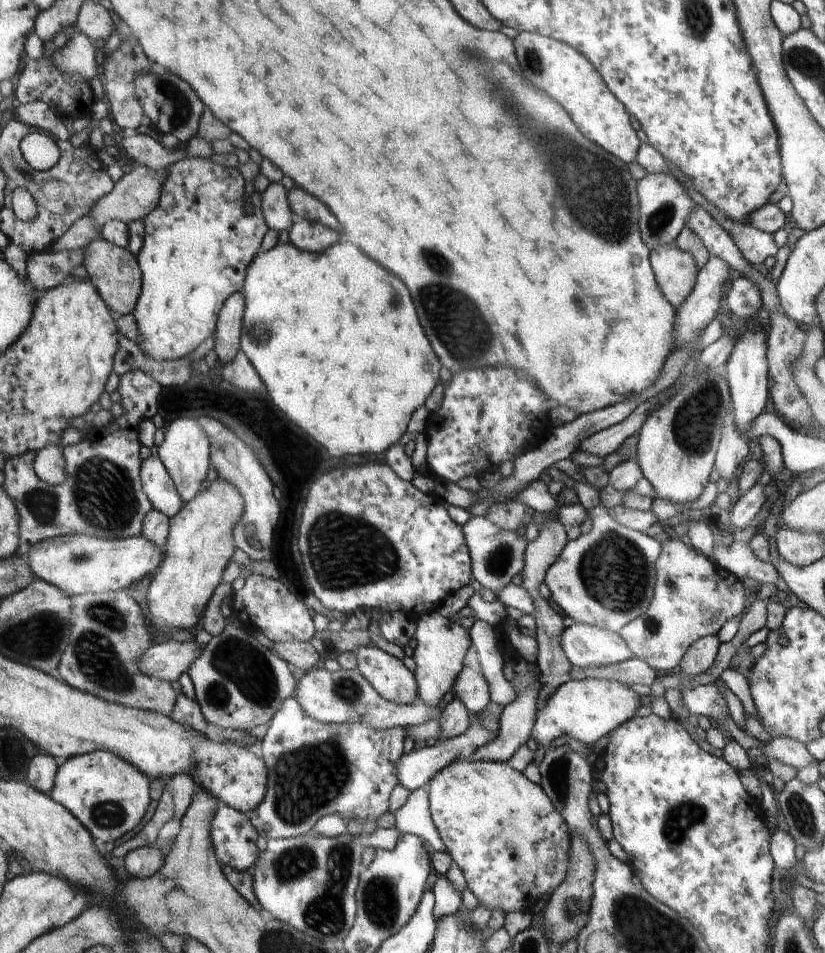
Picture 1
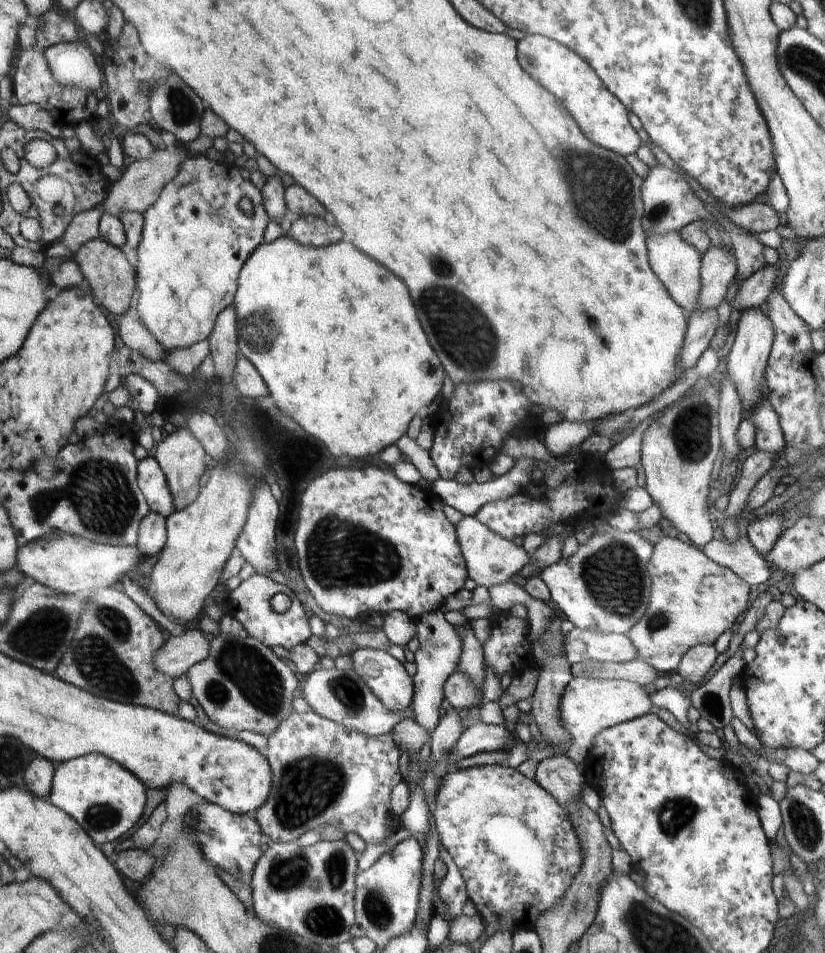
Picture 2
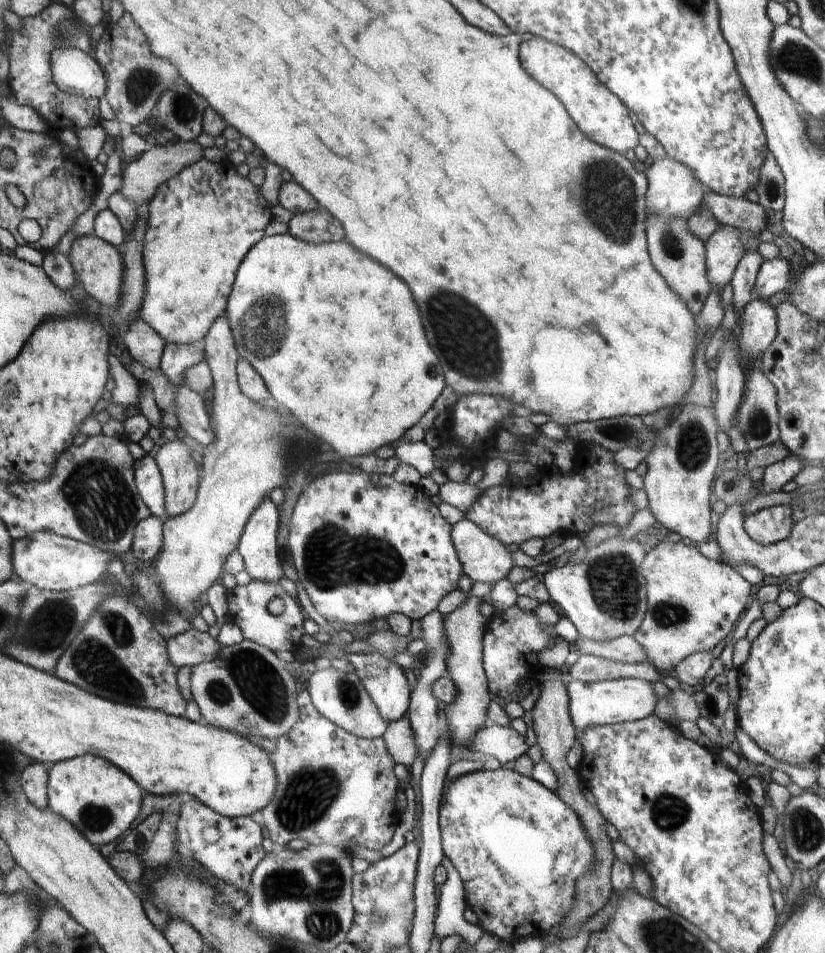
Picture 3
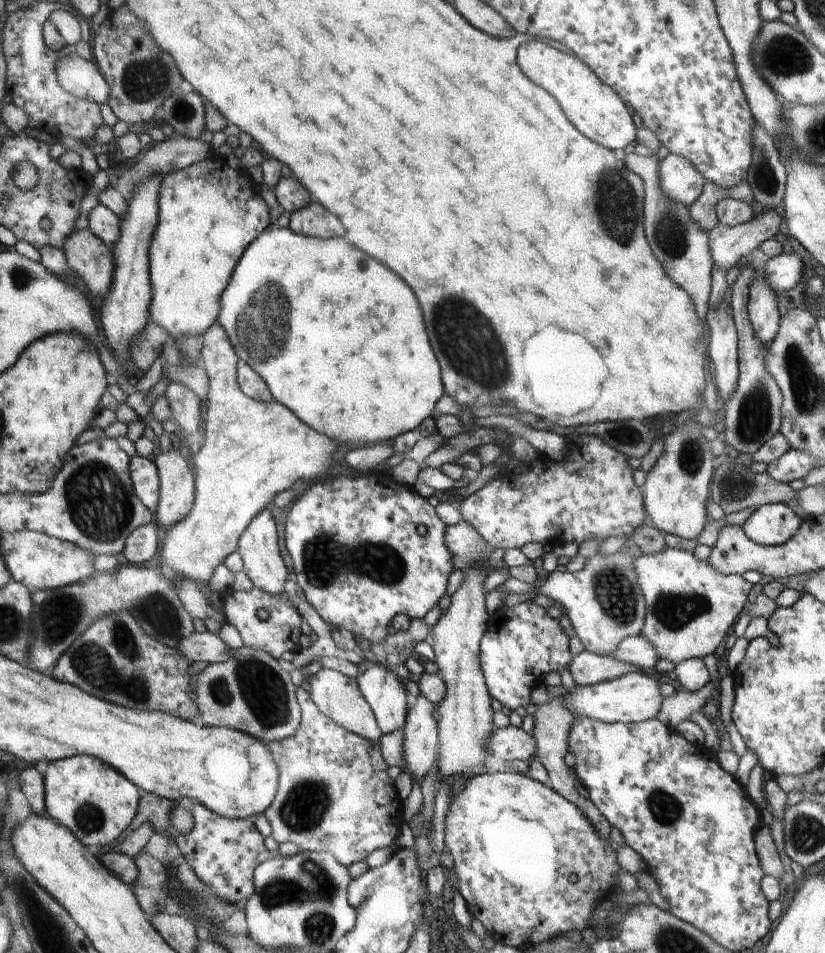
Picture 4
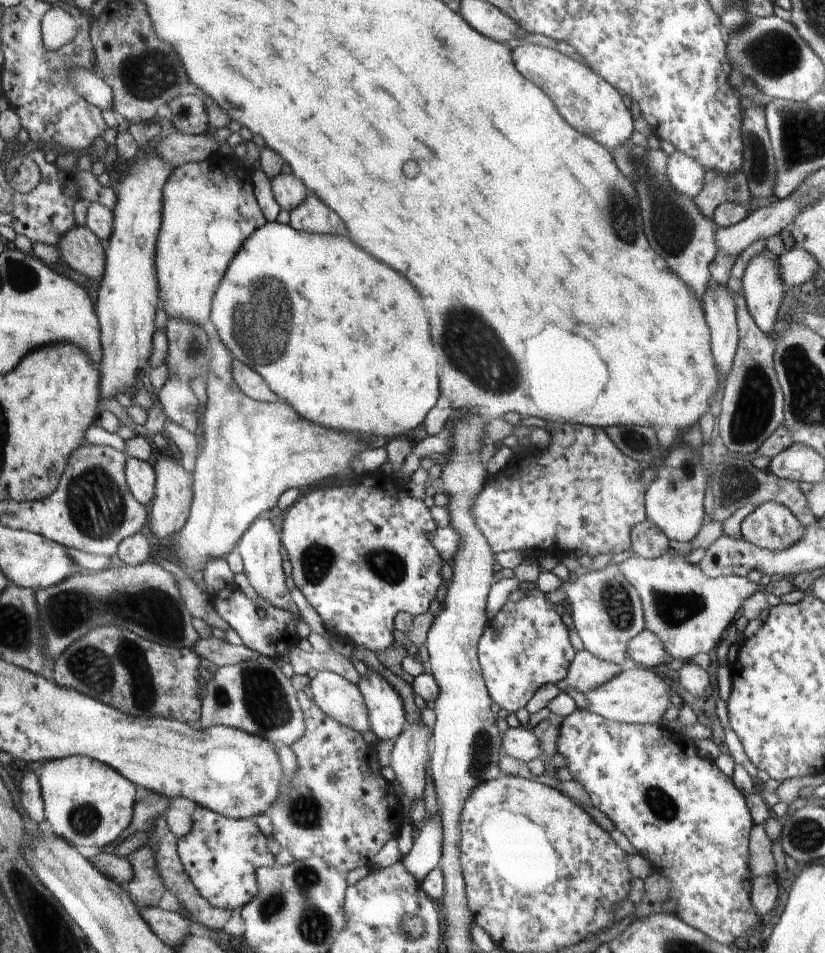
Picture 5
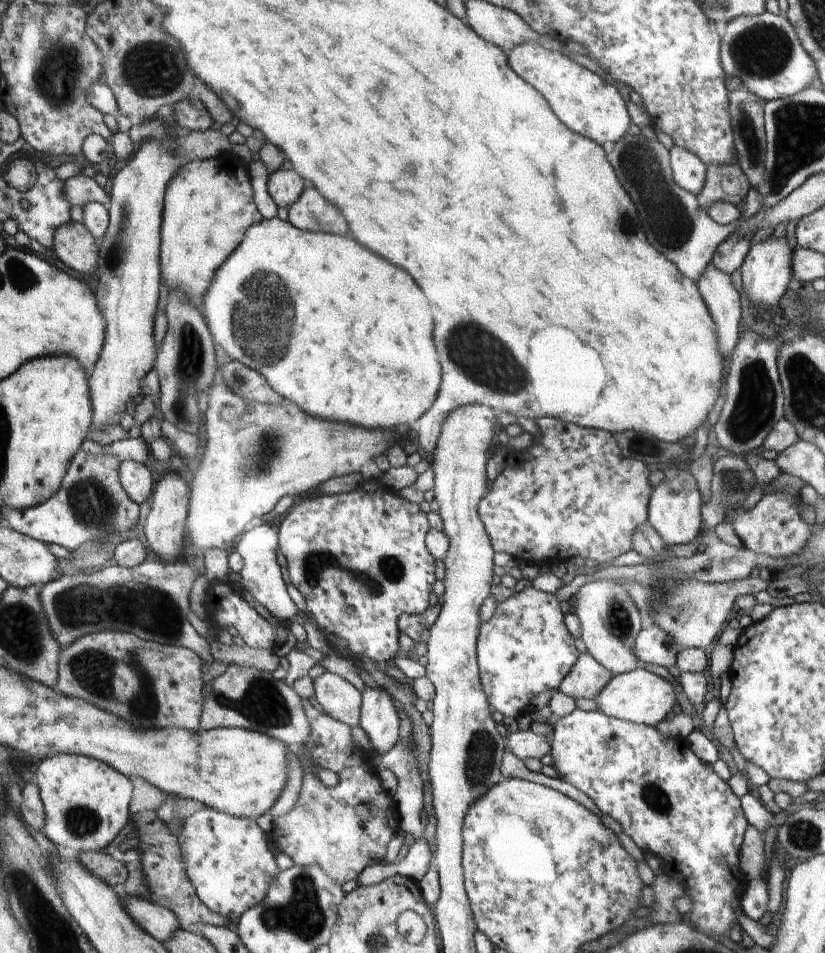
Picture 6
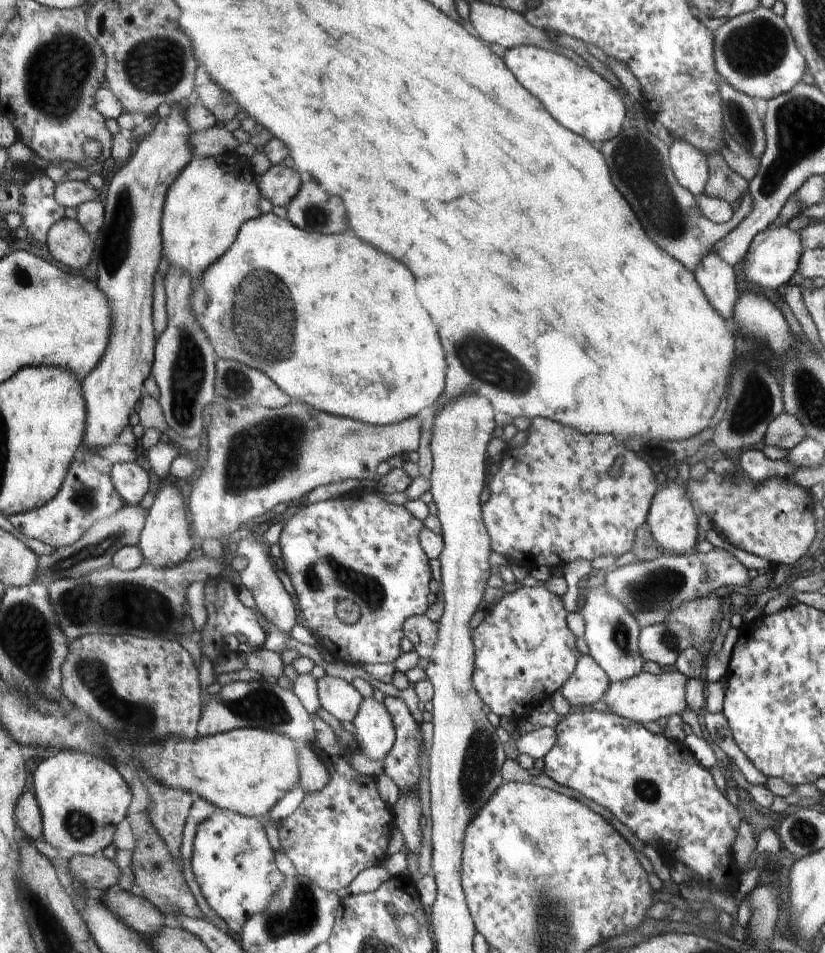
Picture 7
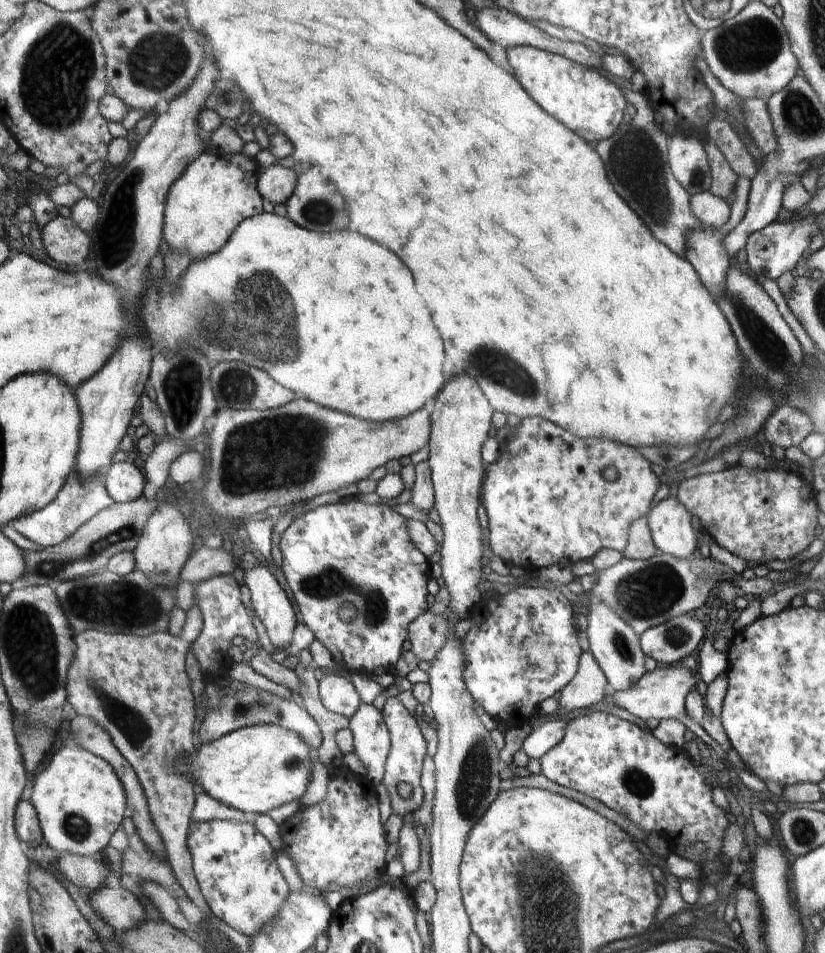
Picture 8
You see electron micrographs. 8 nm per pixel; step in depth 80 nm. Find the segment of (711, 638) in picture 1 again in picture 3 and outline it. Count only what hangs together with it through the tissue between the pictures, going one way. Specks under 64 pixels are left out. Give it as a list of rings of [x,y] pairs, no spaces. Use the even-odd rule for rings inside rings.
[[[710,652],[692,653],[675,666],[676,676],[683,687],[695,690],[708,681],[715,665]]]

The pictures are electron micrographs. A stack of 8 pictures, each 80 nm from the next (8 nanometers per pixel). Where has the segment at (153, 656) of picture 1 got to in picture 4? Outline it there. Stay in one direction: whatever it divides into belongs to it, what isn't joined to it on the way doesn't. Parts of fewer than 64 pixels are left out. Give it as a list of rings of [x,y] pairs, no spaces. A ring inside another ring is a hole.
[[[208,631],[204,634],[198,632],[190,634],[176,649],[192,663],[200,661],[206,662],[208,665],[230,661],[233,652],[219,636]]]

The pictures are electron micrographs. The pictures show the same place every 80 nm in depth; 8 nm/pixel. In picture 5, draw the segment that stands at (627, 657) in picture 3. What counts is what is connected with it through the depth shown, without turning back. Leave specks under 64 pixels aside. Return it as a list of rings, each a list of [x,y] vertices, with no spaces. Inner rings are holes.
[[[647,629],[628,642],[628,656],[630,656],[631,665],[635,664],[650,670],[673,660],[667,650],[664,650],[663,642],[660,642],[660,639]]]

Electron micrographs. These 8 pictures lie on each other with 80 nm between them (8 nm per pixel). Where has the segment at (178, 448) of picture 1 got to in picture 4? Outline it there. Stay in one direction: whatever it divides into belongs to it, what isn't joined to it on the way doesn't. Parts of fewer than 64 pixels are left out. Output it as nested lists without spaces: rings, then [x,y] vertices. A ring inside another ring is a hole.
[[[174,450],[162,451],[155,462],[159,470],[161,497],[159,509],[154,514],[159,527],[164,529],[187,518],[196,496],[196,476],[190,472],[186,460]]]

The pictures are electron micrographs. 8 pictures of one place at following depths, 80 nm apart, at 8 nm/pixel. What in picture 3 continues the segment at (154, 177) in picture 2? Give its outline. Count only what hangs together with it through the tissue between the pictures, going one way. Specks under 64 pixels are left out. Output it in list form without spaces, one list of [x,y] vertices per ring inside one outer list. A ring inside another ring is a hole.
[[[173,140],[168,142],[167,145],[149,146],[125,170],[125,183],[122,192],[128,197],[128,200],[132,201],[132,204],[138,210],[138,207],[148,204],[160,184],[176,176],[183,168],[200,160],[203,157],[203,149],[196,141],[182,140]]]

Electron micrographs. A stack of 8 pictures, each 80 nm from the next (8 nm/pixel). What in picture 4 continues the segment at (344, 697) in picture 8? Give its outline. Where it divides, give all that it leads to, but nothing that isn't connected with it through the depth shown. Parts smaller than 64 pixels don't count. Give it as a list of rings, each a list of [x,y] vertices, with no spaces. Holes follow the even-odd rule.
[[[321,669],[316,674],[311,675],[310,690],[311,698],[320,712],[336,722],[338,726],[342,726],[344,730],[351,731],[353,734],[371,741],[379,741],[383,736],[370,704],[366,702],[366,698],[358,687],[356,677],[345,676],[336,670]]]

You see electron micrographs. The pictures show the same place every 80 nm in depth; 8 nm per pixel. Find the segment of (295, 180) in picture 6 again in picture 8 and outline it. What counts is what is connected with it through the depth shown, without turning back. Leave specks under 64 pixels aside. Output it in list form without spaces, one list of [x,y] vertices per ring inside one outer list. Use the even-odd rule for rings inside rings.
[[[279,163],[271,165],[260,175],[259,193],[264,200],[272,204],[286,204],[295,186],[298,184],[298,174],[294,168],[286,168]]]

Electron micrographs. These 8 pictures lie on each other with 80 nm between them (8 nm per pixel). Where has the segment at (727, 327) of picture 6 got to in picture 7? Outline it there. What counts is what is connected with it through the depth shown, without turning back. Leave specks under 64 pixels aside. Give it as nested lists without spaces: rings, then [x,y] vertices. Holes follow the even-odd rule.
[[[713,249],[701,258],[694,272],[711,305],[729,321],[737,299],[737,277],[732,267]]]

